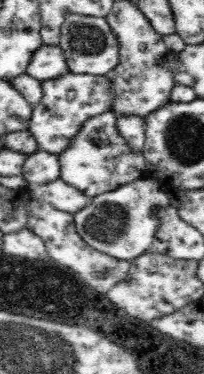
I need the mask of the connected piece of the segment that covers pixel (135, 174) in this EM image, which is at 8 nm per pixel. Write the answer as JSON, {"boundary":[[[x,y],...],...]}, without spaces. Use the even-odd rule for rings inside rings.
{"boundary":[[[112,110],[88,119],[88,122],[82,123],[70,146],[58,157],[62,181],[84,192],[90,199],[104,192],[114,191],[122,184],[140,179],[146,174],[146,158],[133,151],[118,132],[116,122],[117,118]]]}

